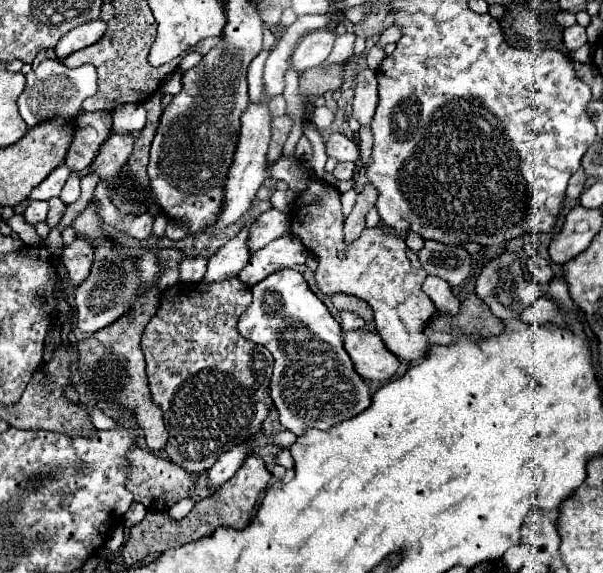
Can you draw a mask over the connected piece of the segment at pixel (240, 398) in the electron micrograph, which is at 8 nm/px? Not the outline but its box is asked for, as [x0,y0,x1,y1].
[141,277,273,473]

